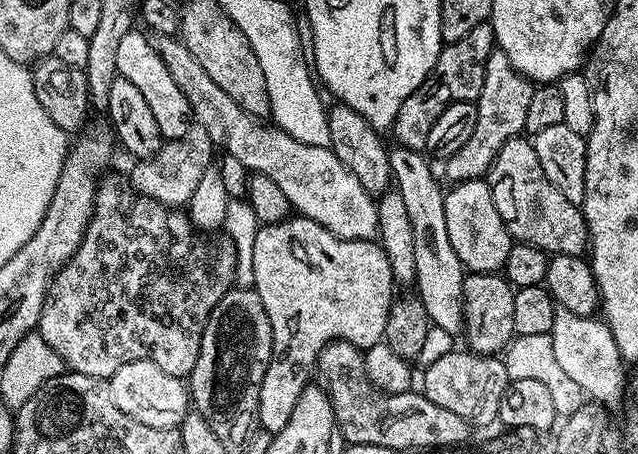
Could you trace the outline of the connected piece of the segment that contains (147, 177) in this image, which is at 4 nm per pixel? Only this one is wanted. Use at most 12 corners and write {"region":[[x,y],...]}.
{"region":[[192,123],[129,176],[140,197],[188,204],[212,168],[209,131]]}

